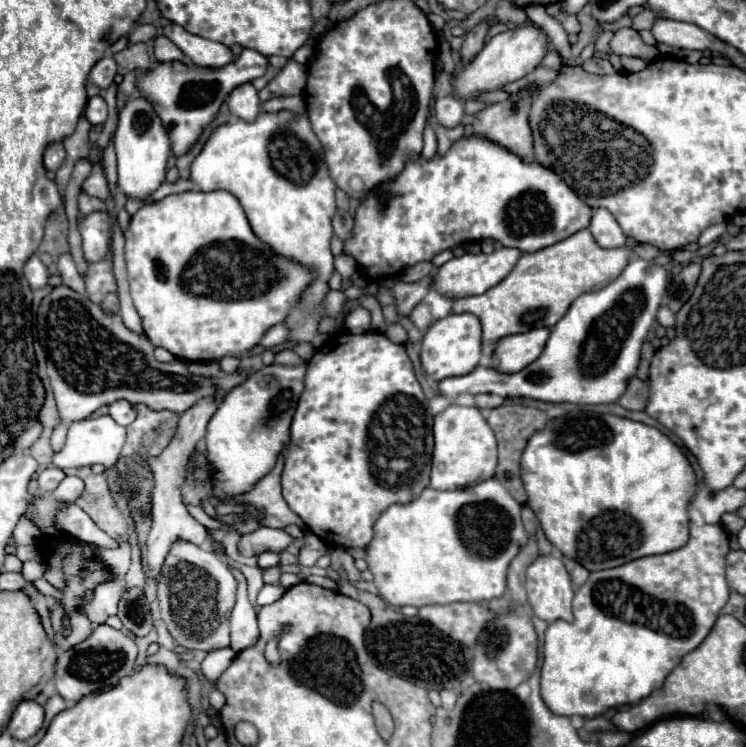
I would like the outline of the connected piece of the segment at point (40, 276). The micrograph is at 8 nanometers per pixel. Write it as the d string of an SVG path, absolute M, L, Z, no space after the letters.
M33 255L27 263L25 263L25 277L31 285L31 289L41 289L47 285L49 279L49 271L47 267L41 263L41 259L37 255Z

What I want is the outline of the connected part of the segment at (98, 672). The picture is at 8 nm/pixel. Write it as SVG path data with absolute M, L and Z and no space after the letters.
M97 625L89 639L59 655L57 673L53 679L57 693L65 701L77 703L85 695L101 691L101 687L111 687L121 677L131 675L135 667L135 659L137 659L137 645L131 637L127 637L123 631L117 631L109 625Z

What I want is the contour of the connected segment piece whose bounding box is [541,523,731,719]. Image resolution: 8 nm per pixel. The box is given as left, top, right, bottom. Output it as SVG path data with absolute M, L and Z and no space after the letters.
M693 525L687 545L677 551L641 557L615 569L593 571L589 581L579 587L573 599L573 621L555 621L545 631L541 697L555 715L597 717L611 707L635 705L653 689L659 689L665 677L693 651L711 631L723 605L729 599L725 581L725 555L729 553L729 535L721 525Z

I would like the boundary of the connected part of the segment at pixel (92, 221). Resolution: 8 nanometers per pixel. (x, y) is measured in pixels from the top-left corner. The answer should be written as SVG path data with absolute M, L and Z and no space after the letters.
M93 211L77 221L79 233L81 233L81 249L87 259L87 263L97 263L105 259L109 251L109 217L103 211Z

